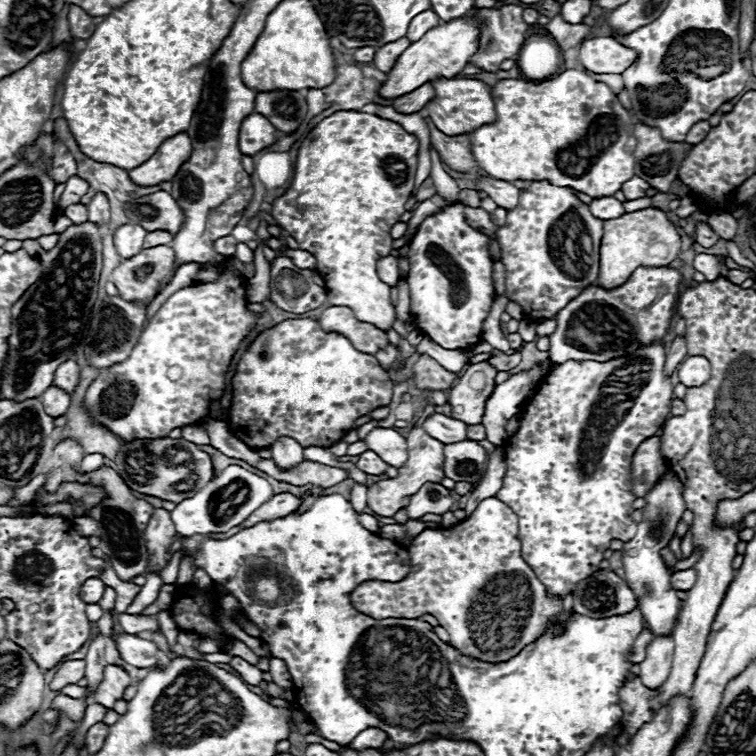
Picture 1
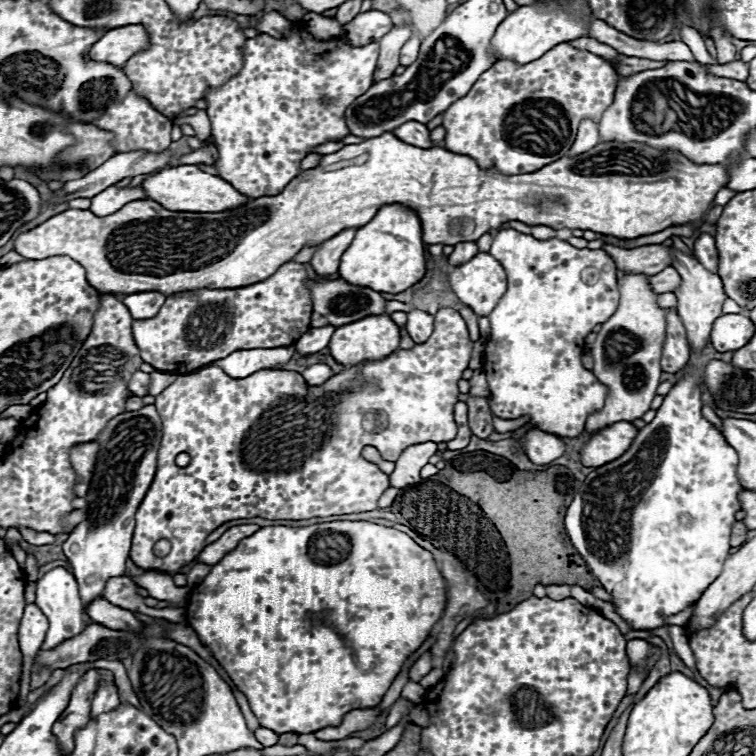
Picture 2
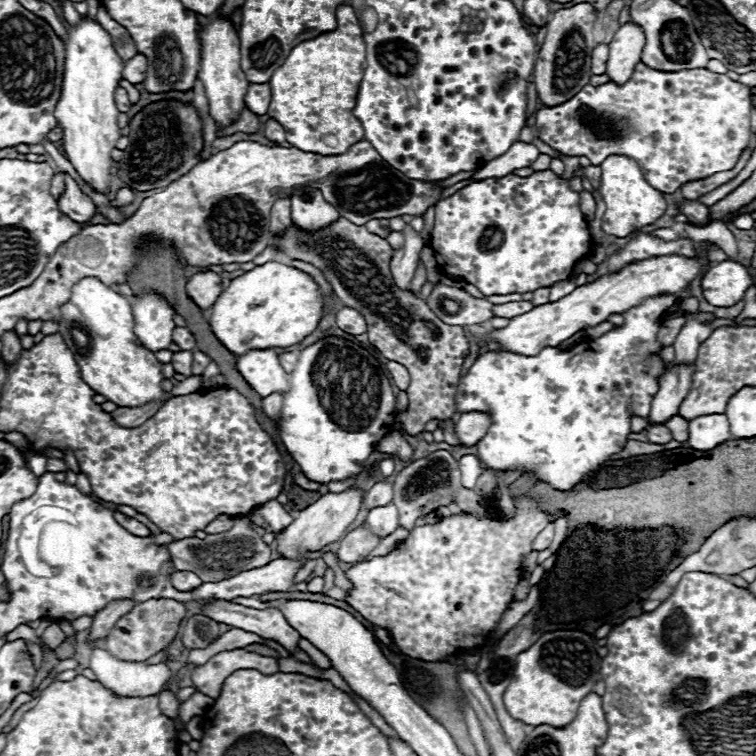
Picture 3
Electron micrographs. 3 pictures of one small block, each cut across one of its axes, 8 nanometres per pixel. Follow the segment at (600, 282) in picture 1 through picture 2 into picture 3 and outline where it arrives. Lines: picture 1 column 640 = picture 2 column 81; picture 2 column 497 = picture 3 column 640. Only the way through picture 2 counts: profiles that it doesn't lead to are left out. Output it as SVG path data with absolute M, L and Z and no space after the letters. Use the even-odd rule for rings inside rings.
M608 156L600 164L600 168L602 168L602 182L600 182L598 192L606 200L606 214L602 220L602 230L606 234L624 238L624 236L640 230L642 226L656 222L664 214L664 210L666 210L664 194L646 182L646 178L642 176L642 170L638 168L638 164L632 158Z

